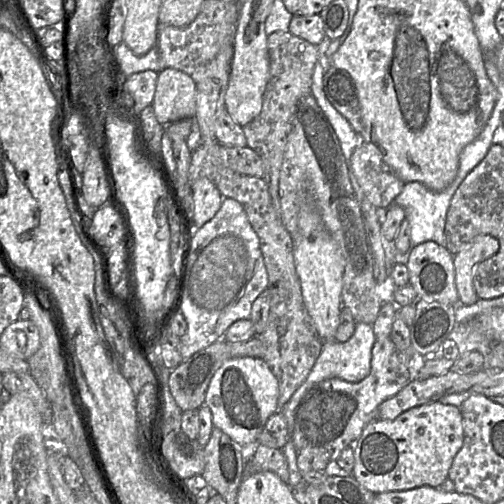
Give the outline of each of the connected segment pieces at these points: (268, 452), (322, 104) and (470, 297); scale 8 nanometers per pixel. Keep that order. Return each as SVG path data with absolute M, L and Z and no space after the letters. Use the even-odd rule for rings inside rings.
M265 445L257 446L253 456L245 462L244 477L261 471L273 472L283 482L288 483L289 471L282 449Z
M317 62L312 75L311 93L318 106L322 109L330 124L332 125L340 142L341 149L347 161L351 158L354 150L361 143L360 135L355 132L347 121L326 98L323 90L323 75L327 67Z
M481 235L453 255L455 284L460 304L472 305L479 299L473 287L473 271L479 262L493 256L498 249L499 242L496 238Z

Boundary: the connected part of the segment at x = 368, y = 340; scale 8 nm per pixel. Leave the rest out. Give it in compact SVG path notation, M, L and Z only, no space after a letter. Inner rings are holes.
M356 322L354 333L347 341L323 342L308 381L315 383L328 378L340 378L348 382L363 380L370 373L371 352L375 341L372 326Z

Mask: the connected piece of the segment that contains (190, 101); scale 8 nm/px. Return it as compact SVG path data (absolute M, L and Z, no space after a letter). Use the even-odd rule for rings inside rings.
M165 68L158 73L152 102L159 123L192 118L196 113L196 82L185 72Z

